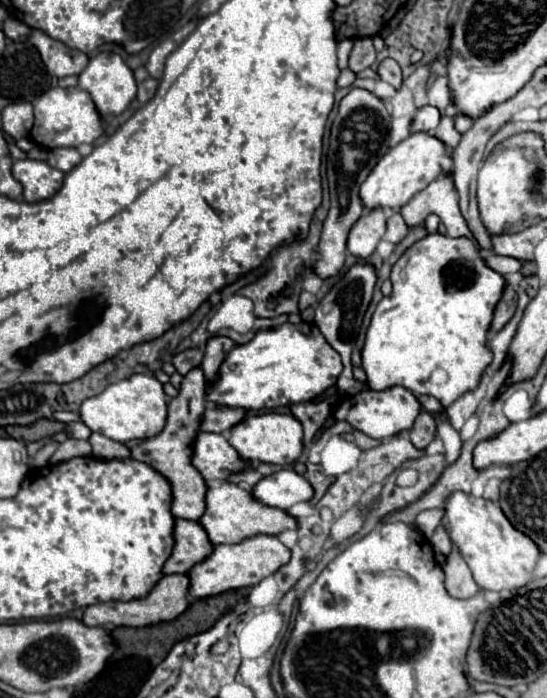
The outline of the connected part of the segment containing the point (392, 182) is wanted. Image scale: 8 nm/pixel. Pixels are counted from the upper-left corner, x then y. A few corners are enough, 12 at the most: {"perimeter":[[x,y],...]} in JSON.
{"perimeter":[[426,132],[390,148],[362,184],[368,208],[404,206],[442,174]]}

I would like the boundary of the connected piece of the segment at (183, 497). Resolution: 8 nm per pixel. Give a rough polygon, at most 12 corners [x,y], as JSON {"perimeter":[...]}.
{"perimeter":[[200,368],[168,402],[164,430],[132,448],[172,484],[172,514],[200,520],[206,482],[192,466],[204,416]]}

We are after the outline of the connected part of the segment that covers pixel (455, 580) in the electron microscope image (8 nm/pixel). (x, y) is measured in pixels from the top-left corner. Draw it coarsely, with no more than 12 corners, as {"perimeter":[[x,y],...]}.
{"perimeter":[[460,550],[446,558],[446,590],[454,598],[470,598],[480,590]]}

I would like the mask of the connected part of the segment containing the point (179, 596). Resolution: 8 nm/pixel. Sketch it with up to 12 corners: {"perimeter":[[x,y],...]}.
{"perimeter":[[164,576],[148,598],[88,606],[88,626],[172,622],[188,610],[188,576]]}

